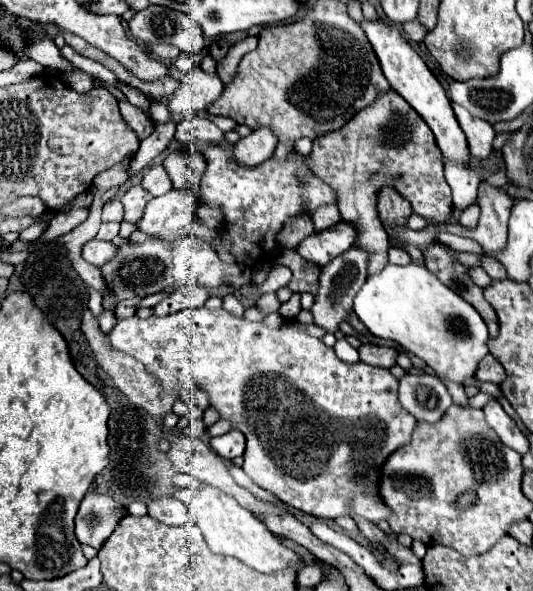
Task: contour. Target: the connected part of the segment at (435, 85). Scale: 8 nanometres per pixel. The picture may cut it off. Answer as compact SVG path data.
M363 20L361 28L365 30L379 62L383 68L383 74L387 78L387 82L391 84L391 88L401 94L411 106L413 110L427 122L427 126L431 128L431 132L435 134L435 142L443 154L445 160L451 160L455 164L469 164L471 162L471 154L467 148L467 140L465 134L461 132L461 126L457 124L455 112L451 108L451 102L443 90L443 86L439 84L439 80L431 74L431 70L427 68L427 64L419 58L419 54L407 44L407 40L401 36L399 30L383 24L383 22L369 22Z

